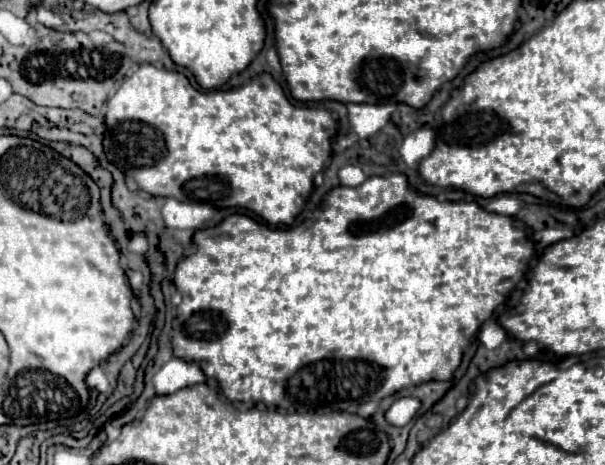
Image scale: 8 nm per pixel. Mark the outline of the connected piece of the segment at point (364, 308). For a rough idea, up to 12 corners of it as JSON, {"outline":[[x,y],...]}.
{"outline":[[405,174],[197,230],[175,356],[231,402],[449,380],[525,278]]}

